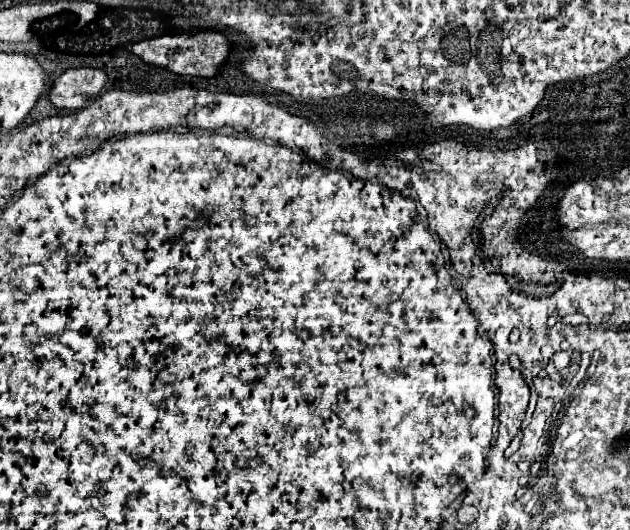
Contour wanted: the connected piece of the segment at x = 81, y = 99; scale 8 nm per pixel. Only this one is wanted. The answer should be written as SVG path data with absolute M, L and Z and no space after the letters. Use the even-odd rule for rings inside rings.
M70 68L56 78L50 90L50 102L56 108L76 110L100 96L108 82L108 74L100 68Z

